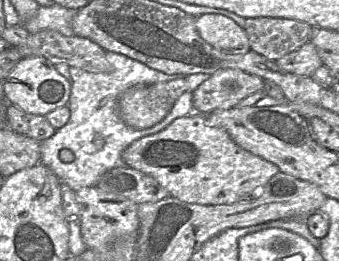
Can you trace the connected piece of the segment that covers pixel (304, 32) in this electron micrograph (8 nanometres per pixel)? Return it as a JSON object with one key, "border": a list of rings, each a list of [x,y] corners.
{"border":[[[248,18],[243,26],[250,49],[277,61],[297,50],[312,36],[312,27],[303,21],[286,18]]]}

